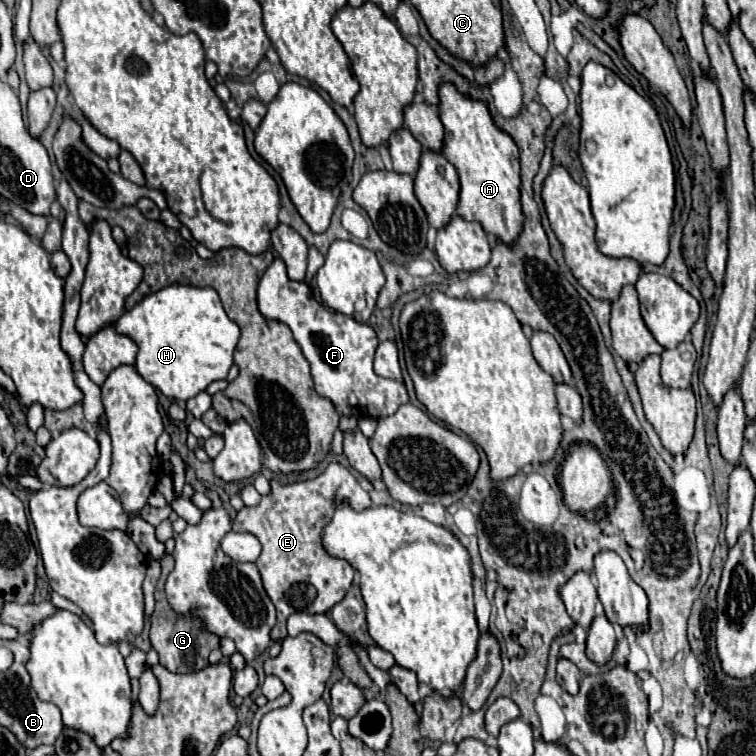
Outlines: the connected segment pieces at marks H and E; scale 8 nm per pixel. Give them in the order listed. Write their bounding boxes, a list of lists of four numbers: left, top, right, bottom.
[[114,285,240,401],[232,463,372,641]]

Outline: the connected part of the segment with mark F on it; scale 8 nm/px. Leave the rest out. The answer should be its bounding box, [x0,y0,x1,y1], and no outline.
[258,259,408,419]

